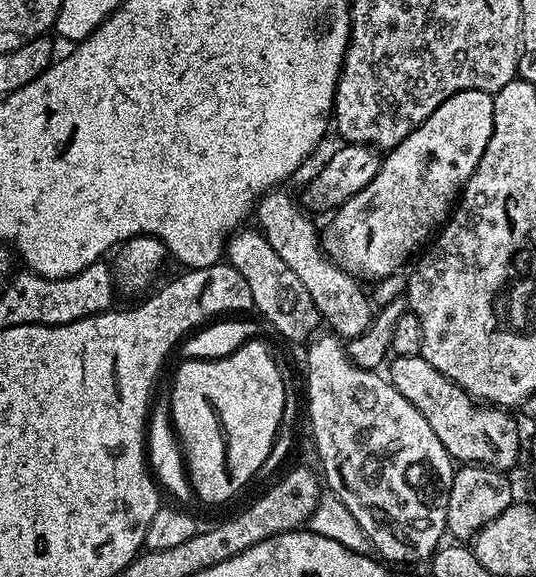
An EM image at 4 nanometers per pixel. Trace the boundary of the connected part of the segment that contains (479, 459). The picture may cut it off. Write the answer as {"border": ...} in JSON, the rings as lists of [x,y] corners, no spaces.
{"border":[[[421,354],[397,355],[387,364],[387,371],[387,378],[394,385],[394,389],[398,389],[398,393],[402,393],[402,397],[406,397],[406,401],[410,401],[410,405],[414,405],[414,409],[418,409],[422,417],[426,417],[430,429],[434,429],[438,441],[442,441],[442,445],[448,450],[453,460],[463,461],[468,465],[483,465],[501,472],[507,472],[517,466],[519,459],[516,458],[520,455],[520,431],[516,428],[515,421],[508,416],[511,414],[507,410],[491,405],[481,405],[471,395],[467,395],[458,384],[451,383],[445,375],[438,373],[438,369],[434,369],[434,365],[430,365],[430,361],[426,361]]]}

